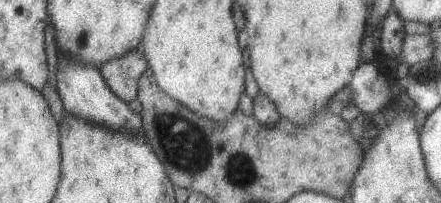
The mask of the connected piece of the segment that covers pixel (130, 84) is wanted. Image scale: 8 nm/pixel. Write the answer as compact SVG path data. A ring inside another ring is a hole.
M142 50L130 51L120 59L104 63L100 73L110 91L127 104L138 97L138 82L149 63Z

